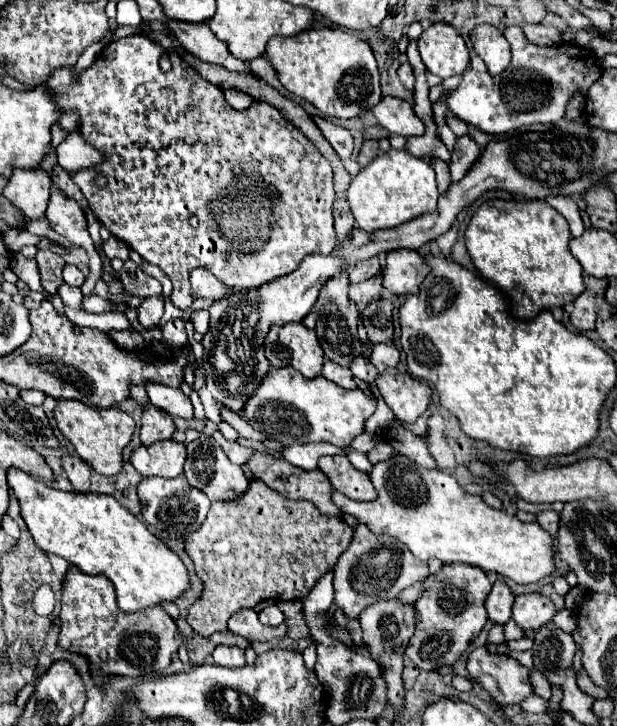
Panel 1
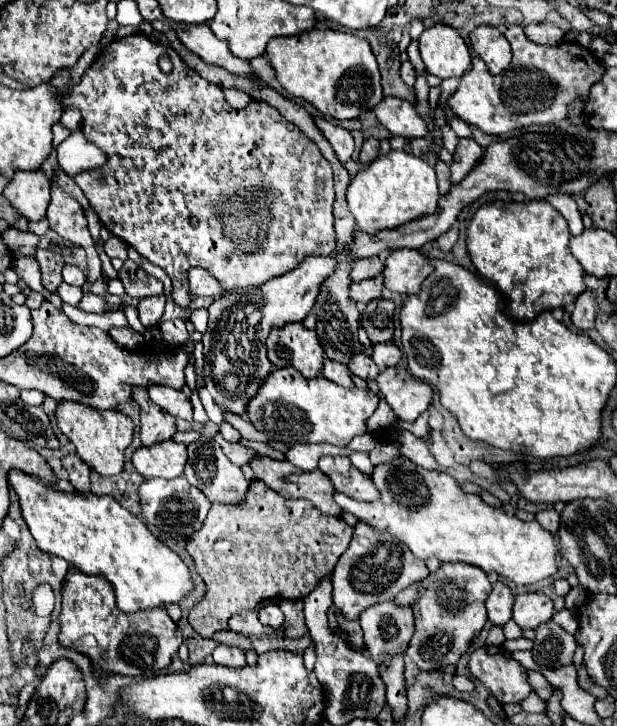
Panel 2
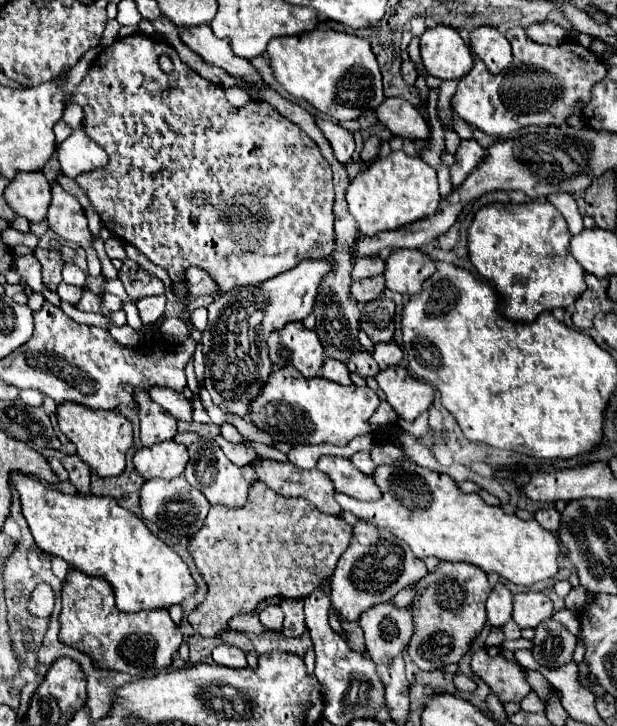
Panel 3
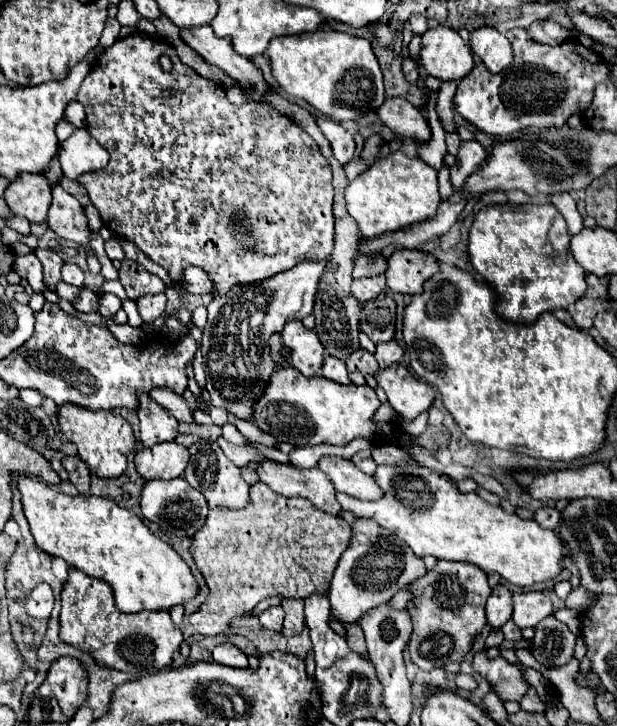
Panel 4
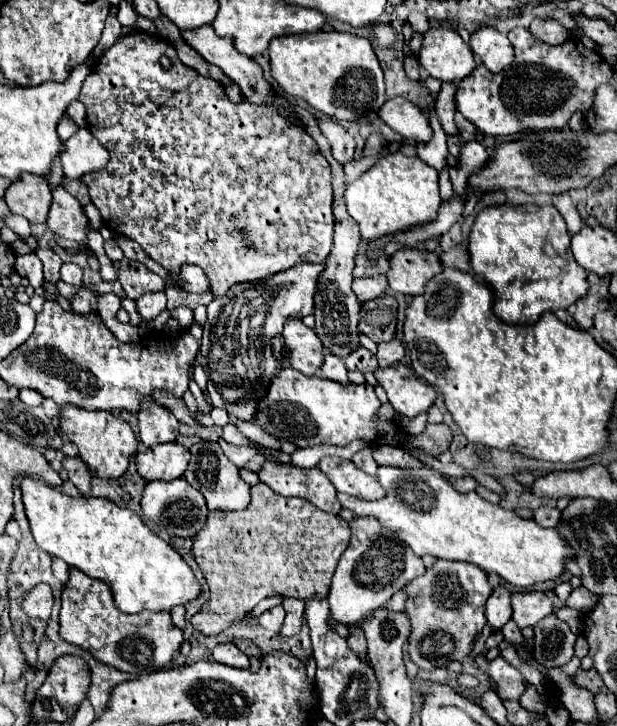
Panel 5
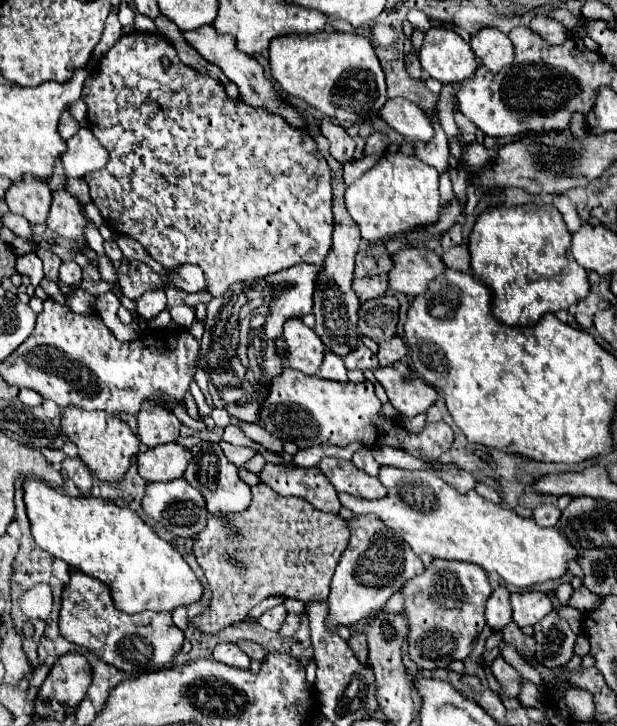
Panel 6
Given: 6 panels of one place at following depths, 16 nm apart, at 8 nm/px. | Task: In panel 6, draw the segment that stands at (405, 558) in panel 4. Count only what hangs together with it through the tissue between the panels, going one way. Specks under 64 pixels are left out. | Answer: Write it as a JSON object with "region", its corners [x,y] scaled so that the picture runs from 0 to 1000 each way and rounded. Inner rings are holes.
{"region":[[[574,708],[564,716],[564,727],[567,727],[567,747],[545,780],[535,804],[532,848],[528,848],[532,871],[548,871],[548,862],[571,862],[574,857],[606,846],[626,832],[626,826],[639,815],[652,810],[655,799],[665,799],[668,793],[677,793],[687,785],[687,777],[668,760],[668,755],[655,749],[645,733],[635,733],[629,725],[622,725],[622,719],[613,711]]]}

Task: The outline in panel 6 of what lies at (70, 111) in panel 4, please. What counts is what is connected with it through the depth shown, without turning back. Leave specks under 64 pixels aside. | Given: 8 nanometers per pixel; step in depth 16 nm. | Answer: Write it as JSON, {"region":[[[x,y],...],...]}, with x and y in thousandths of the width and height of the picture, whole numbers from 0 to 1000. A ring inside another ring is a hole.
{"region":[[[126,138],[123,143],[117,143],[117,160],[130,168],[130,174],[143,174],[143,160],[139,160],[139,140],[136,138]]]}

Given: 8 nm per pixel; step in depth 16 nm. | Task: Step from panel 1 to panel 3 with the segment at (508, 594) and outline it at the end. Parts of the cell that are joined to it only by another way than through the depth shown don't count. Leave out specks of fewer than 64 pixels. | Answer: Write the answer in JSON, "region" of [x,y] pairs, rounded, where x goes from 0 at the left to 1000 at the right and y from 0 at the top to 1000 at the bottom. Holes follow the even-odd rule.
{"region":[[[804,804],[788,829],[791,857],[804,865],[814,865],[830,848],[830,815],[817,804]]]}

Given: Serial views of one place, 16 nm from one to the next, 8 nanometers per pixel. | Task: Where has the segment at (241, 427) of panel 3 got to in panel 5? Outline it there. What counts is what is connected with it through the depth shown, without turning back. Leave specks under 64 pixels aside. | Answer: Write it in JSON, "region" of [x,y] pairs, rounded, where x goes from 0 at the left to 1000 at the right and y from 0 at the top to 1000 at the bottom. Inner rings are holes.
{"region":[[[373,576],[373,581],[382,584],[395,595],[395,601],[405,603],[408,609],[415,609],[415,612],[421,612],[428,617],[438,617],[438,620],[454,620],[454,606],[447,606],[447,601],[438,601],[434,595],[421,592],[418,584],[412,584],[412,581],[389,581],[382,576]]]}

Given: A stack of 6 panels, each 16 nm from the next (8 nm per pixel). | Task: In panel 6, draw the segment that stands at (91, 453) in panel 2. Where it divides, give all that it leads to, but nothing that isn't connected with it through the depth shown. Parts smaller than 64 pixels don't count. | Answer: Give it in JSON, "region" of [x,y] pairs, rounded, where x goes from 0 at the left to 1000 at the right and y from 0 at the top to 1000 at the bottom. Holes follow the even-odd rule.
{"region":[[[104,562],[100,592],[126,614],[126,628],[146,645],[146,650],[172,664],[191,664],[207,650],[211,639],[227,623],[224,601],[191,576],[169,567],[139,567],[130,562]]]}

